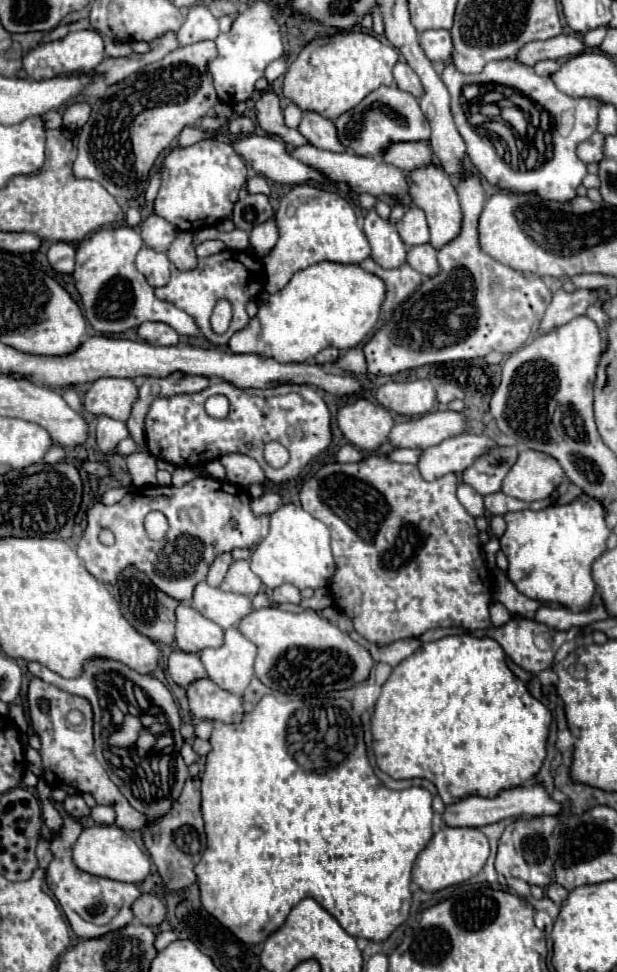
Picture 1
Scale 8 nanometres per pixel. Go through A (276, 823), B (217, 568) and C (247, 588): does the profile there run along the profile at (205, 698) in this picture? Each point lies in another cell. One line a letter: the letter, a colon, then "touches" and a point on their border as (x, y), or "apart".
A: touches (233, 722)
B: apart
C: apart

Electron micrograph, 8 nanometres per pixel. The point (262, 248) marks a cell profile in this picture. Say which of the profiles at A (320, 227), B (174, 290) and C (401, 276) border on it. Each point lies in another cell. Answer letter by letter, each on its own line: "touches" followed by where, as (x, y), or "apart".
A: touches (277, 240)
B: touches (254, 253)
C: apart

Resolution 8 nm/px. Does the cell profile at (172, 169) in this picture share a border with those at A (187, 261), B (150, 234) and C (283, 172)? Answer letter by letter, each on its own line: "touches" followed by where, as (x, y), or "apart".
A: touches (185, 230)
B: touches (165, 219)
C: touches (239, 155)

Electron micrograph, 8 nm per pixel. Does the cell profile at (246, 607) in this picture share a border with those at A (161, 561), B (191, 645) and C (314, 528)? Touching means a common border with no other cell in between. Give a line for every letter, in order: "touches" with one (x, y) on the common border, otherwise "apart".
A: touches (194, 590)
B: touches (206, 616)
C: apart

